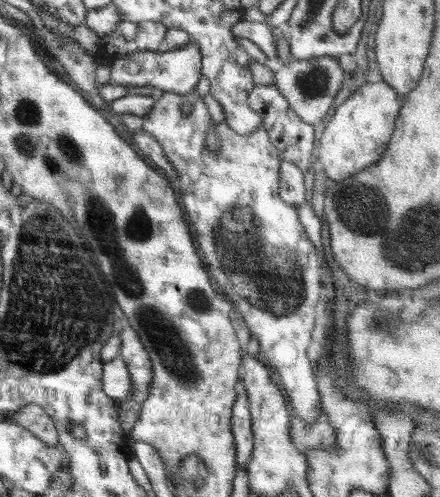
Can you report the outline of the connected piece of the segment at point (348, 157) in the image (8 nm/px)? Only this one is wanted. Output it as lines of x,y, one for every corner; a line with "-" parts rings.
383,81
366,82
344,103
334,107
331,121
322,132
316,160
323,165
329,183
340,181
379,161
395,128
403,100
396,90

